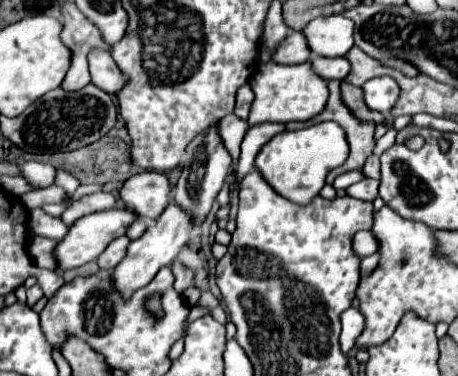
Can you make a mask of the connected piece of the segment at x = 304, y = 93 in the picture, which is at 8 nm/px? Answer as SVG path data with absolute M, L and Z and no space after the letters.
M275 62L261 64L261 66L257 66L249 84L255 94L255 100L251 104L251 112L247 118L249 126L257 126L263 122L287 124L287 122L309 120L325 108L325 102L329 96L327 82L311 70L309 62L295 64L295 66L283 66L283 64L275 64Z

